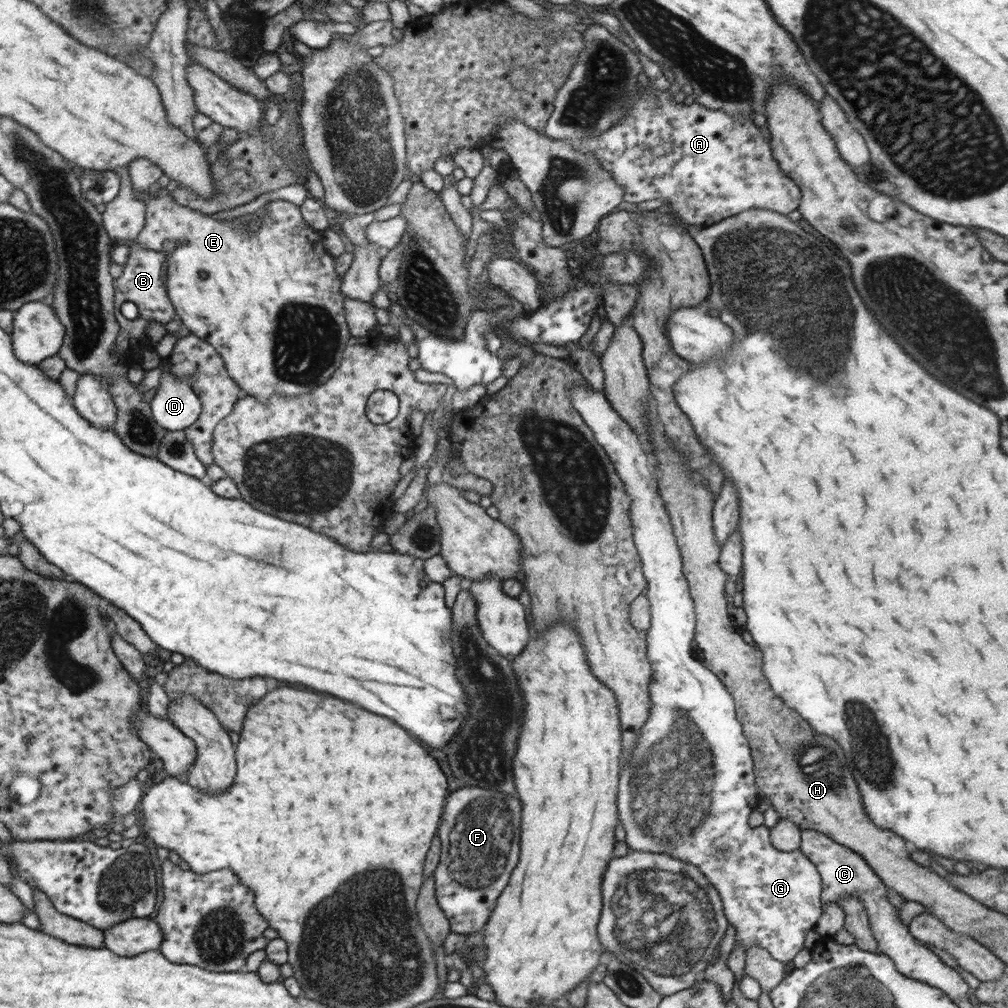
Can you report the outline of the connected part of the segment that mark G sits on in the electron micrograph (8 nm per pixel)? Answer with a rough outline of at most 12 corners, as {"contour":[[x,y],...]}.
{"contour":[[605,395],[569,399],[631,498],[650,716],[621,759],[632,851],[699,868],[746,952],[792,961],[821,876],[761,799],[651,454]]}

